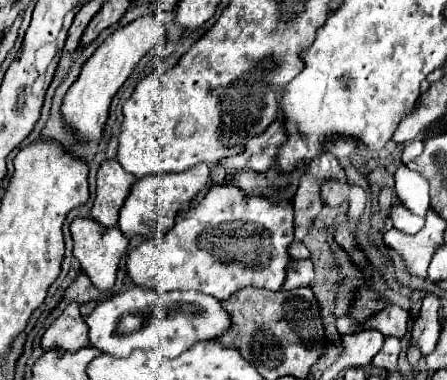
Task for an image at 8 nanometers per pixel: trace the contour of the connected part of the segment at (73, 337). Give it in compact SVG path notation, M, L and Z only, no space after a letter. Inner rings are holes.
M69 302L63 314L45 330L41 338L41 346L45 350L61 348L61 350L77 352L87 344L89 344L89 330L77 302Z

